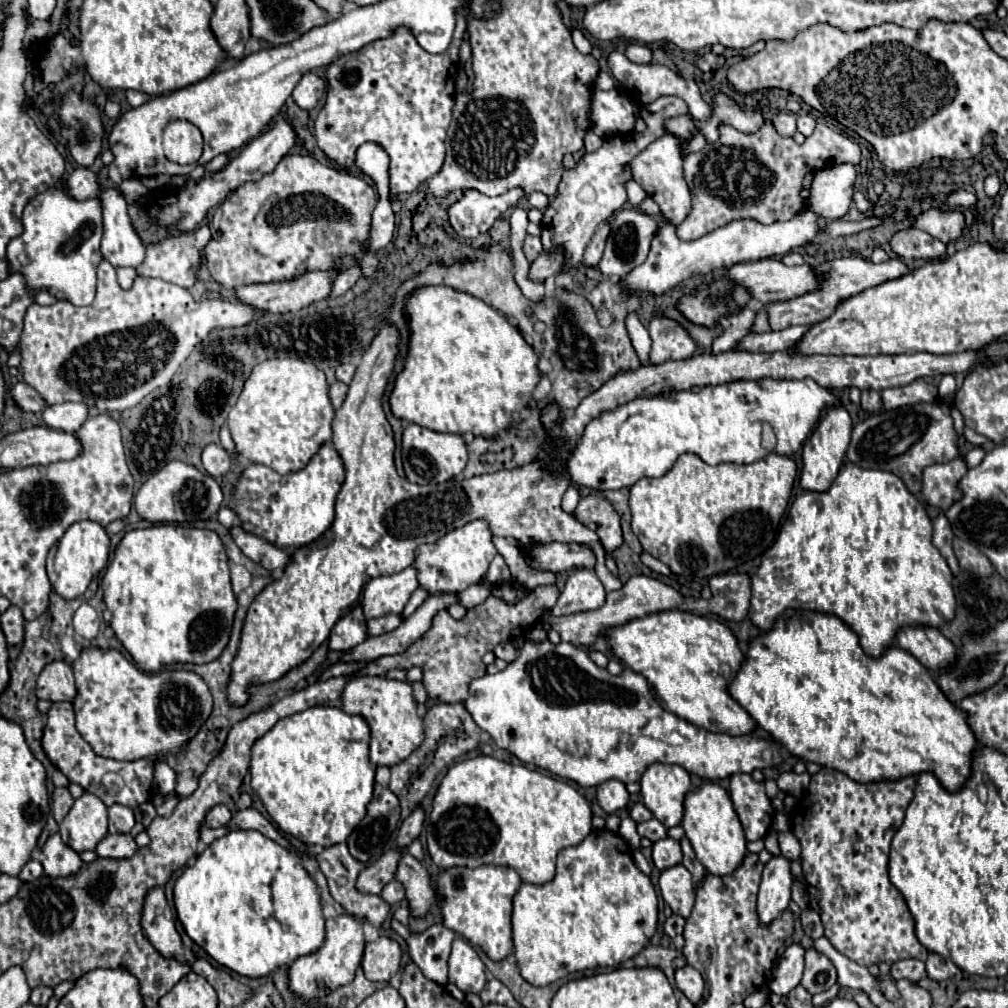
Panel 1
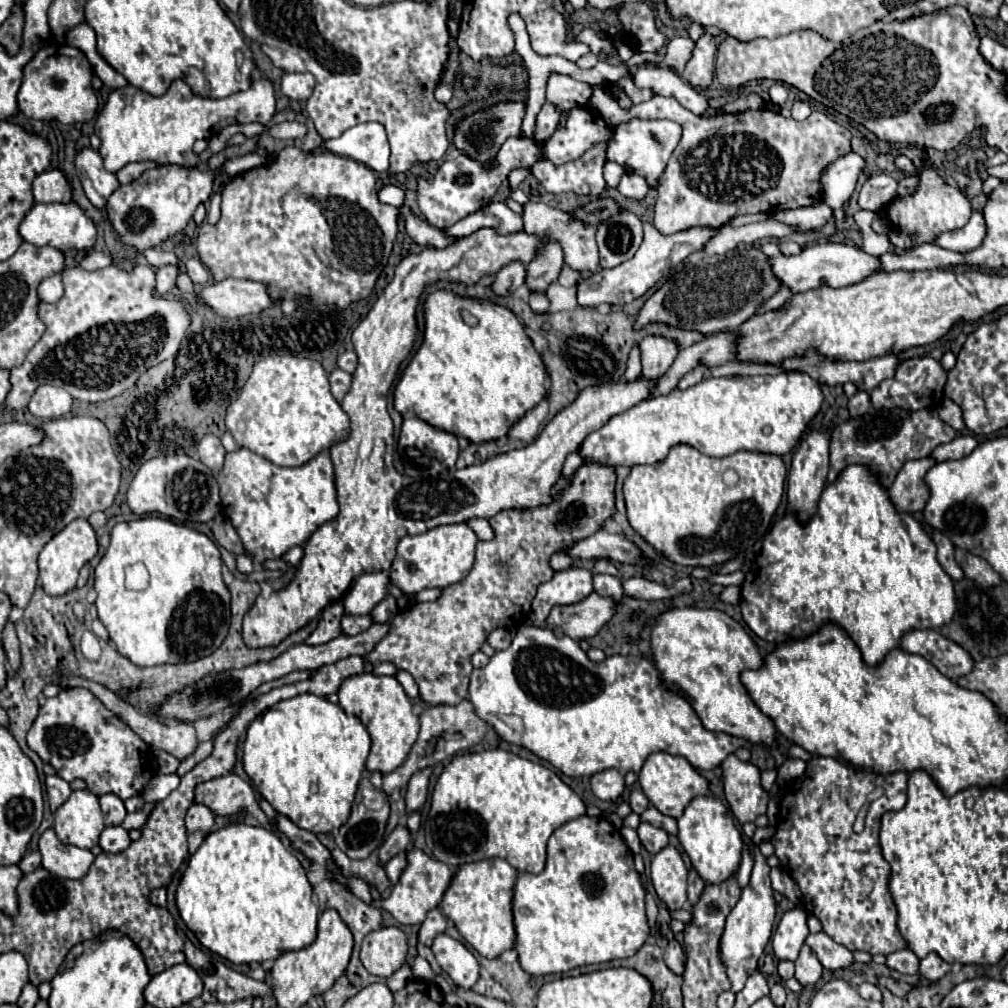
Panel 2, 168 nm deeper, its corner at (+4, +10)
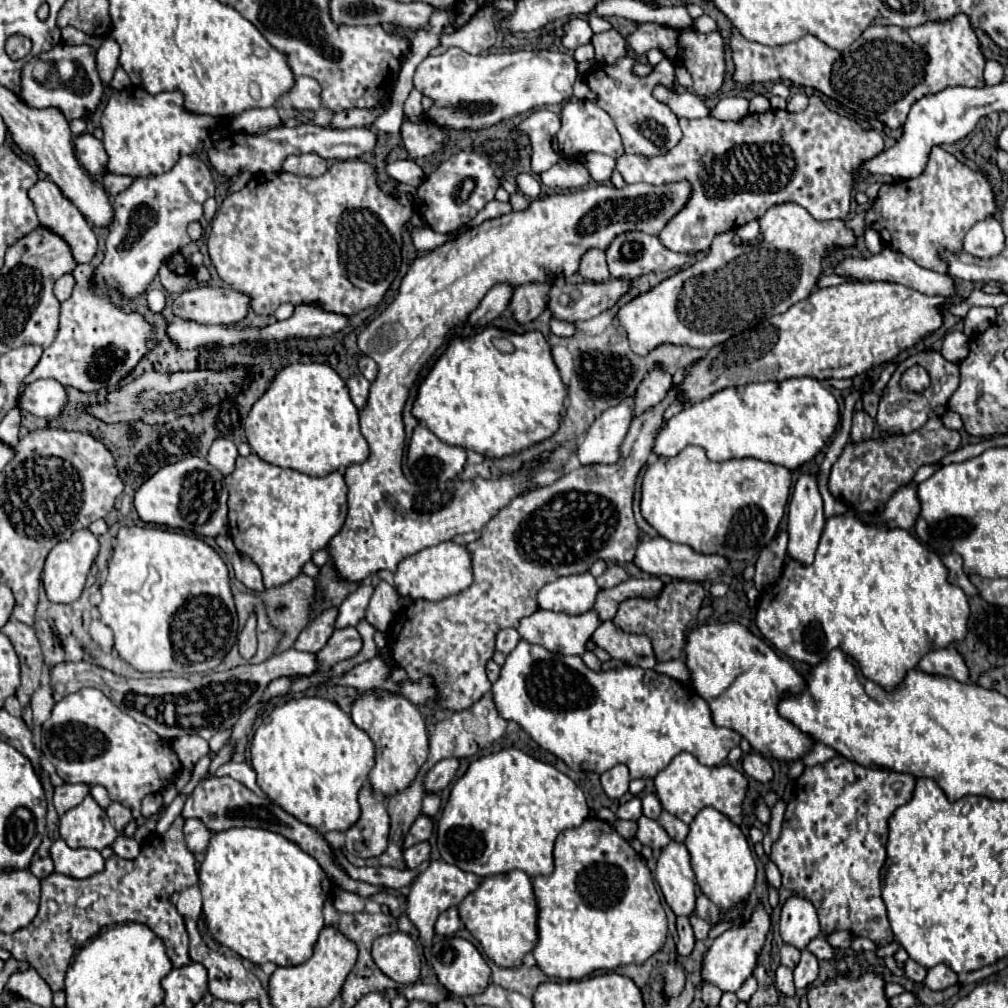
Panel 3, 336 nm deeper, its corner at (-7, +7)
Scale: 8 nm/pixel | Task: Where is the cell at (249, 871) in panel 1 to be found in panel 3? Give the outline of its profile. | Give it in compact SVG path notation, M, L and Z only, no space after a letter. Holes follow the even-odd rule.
M229 828L211 836L205 860L199 866L199 888L203 896L205 922L211 936L253 964L273 962L277 966L297 966L309 960L313 944L323 930L325 872L313 856L281 834L263 828Z

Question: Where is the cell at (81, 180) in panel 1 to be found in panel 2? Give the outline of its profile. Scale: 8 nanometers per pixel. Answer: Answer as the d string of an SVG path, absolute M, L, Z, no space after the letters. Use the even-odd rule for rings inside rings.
M62 169L40 173L32 183L36 203L68 203L72 201L72 185Z

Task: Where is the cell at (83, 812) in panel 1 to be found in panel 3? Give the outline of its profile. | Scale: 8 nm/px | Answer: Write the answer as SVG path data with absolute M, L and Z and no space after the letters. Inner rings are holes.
M91 796L59 818L59 832L71 848L93 850L111 846L119 836L119 832L111 826L105 810Z

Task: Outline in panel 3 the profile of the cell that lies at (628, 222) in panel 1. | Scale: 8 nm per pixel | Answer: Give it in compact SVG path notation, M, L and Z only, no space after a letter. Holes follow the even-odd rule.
M625 232L617 236L607 250L607 266L613 278L637 278L637 276L657 272L657 270L681 268L687 260L691 260L691 254L683 258L683 254L675 254L667 250L657 236L649 236L645 232Z

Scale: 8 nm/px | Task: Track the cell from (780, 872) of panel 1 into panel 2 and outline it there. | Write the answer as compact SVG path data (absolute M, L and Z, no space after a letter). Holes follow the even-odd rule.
M758 851L754 855L756 863L752 869L750 883L744 887L742 897L738 905L730 911L726 919L726 929L720 939L720 957L728 969L728 977L732 981L732 991L738 993L744 989L748 975L756 969L758 957L764 953L764 947L772 935L774 915L776 915L776 901L774 901L774 889L770 881L770 865L766 863L766 857Z

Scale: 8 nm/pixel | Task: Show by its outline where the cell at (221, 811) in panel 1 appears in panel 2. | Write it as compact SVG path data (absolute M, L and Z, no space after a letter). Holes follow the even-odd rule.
M192 805L186 813L186 829L188 833L194 829L200 829L204 833L208 833L216 823L214 813L210 813L210 809L206 809L206 805Z

